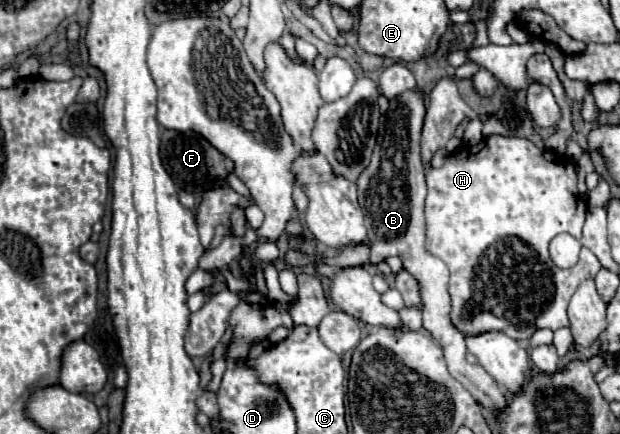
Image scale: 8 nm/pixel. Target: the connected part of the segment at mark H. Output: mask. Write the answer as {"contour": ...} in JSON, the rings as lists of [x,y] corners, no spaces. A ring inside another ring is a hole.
{"contour":[[[491,135],[487,139],[483,139],[477,145],[463,145],[459,147],[455,153],[451,153],[445,163],[435,169],[431,167],[427,173],[427,199],[425,199],[425,219],[427,219],[427,247],[429,253],[437,255],[439,259],[445,261],[445,265],[449,267],[451,279],[449,279],[449,295],[451,295],[451,319],[453,325],[463,333],[463,335],[475,335],[481,331],[503,331],[505,335],[509,335],[511,339],[529,339],[533,335],[533,327],[541,329],[547,327],[551,331],[561,329],[561,327],[569,327],[569,319],[567,319],[567,307],[569,301],[573,297],[573,293],[577,291],[579,283],[593,279],[597,275],[597,271],[601,269],[599,259],[587,249],[581,247],[581,255],[579,261],[569,267],[569,269],[559,269],[553,265],[553,261],[549,259],[549,241],[559,235],[559,233],[569,233],[575,239],[581,239],[581,227],[585,221],[585,213],[587,213],[587,203],[585,197],[579,193],[577,189],[577,175],[575,175],[575,163],[565,157],[565,155],[557,155],[555,151],[549,149],[539,149],[533,141],[523,139],[523,137],[503,137],[503,135]]]}

